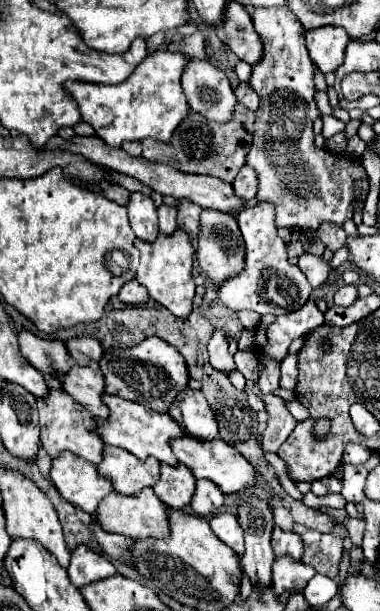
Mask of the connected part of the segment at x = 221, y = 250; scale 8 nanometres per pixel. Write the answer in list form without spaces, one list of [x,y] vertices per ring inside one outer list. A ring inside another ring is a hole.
[[[202,209],[196,259],[202,267],[202,271],[216,285],[220,285],[222,281],[226,281],[232,275],[238,275],[244,269],[244,241],[242,241],[242,233],[238,229],[238,221],[232,215],[220,213],[214,209]]]

